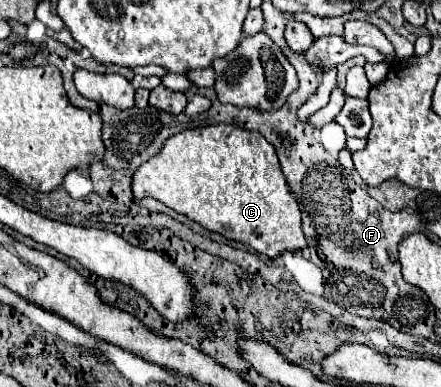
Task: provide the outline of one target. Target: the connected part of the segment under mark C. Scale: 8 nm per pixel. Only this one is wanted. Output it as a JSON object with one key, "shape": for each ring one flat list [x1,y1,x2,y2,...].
{"shape":[[218,124,196,130,188,128,168,138,164,148,136,170,132,178,132,194,134,198,152,196,200,226,218,232,228,240,252,246,268,258,276,258,286,250,298,252,308,246,302,232,302,212,296,204,296,196,292,196,292,190,288,188,288,180,282,174,274,146,258,132,242,130,238,126]]}

